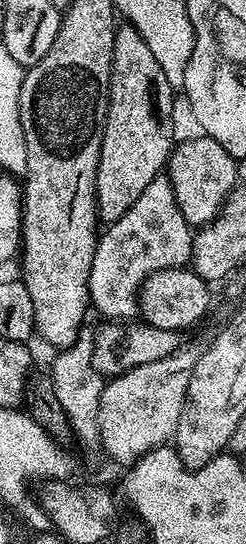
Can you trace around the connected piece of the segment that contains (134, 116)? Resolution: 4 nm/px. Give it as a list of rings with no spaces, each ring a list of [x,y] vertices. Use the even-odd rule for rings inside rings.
[[[122,23],[114,31],[114,54],[110,72],[110,102],[104,127],[104,139],[100,147],[100,163],[96,167],[96,203],[99,222],[118,221],[130,210],[132,203],[144,195],[144,187],[152,183],[167,168],[170,151],[176,144],[174,137],[174,97],[176,90],[168,83],[164,67],[156,63],[148,43],[144,43],[140,31],[129,23]]]

